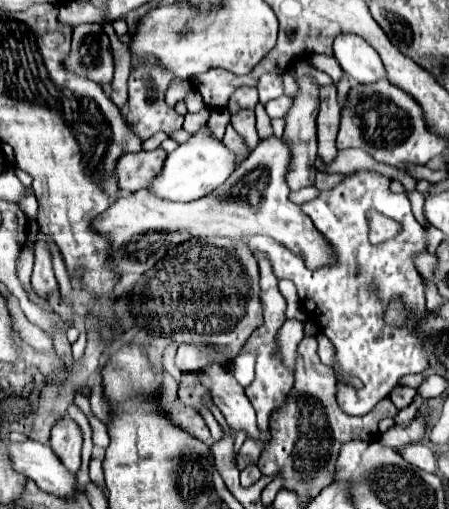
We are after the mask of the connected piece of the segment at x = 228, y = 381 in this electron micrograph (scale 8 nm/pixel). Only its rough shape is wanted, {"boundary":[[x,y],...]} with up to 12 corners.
{"boundary":[[227,366],[195,372],[231,430],[269,442],[255,410]]}

